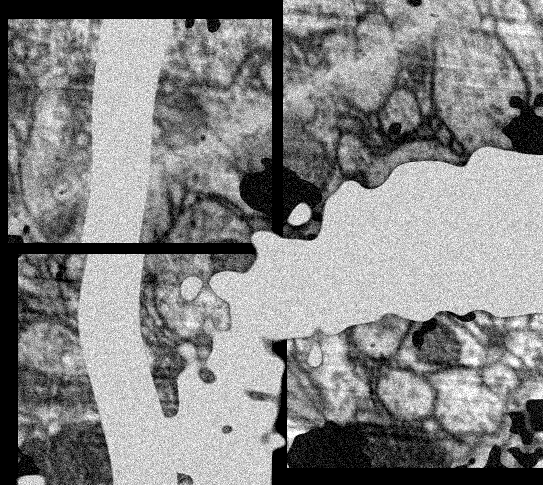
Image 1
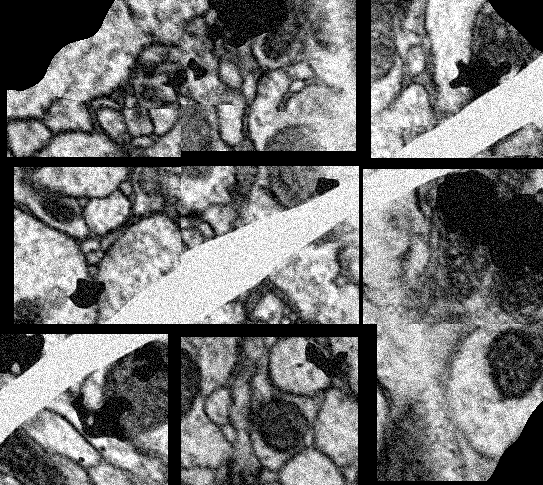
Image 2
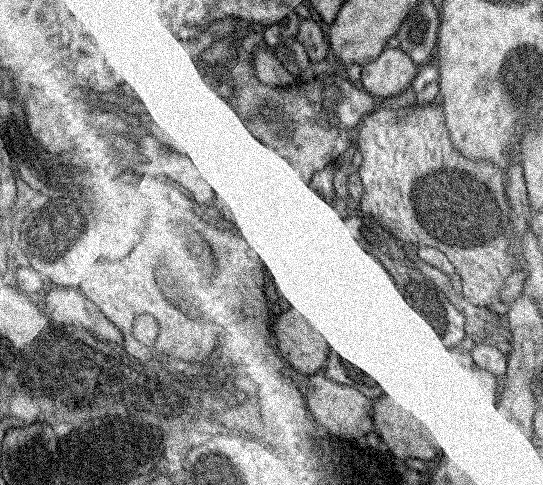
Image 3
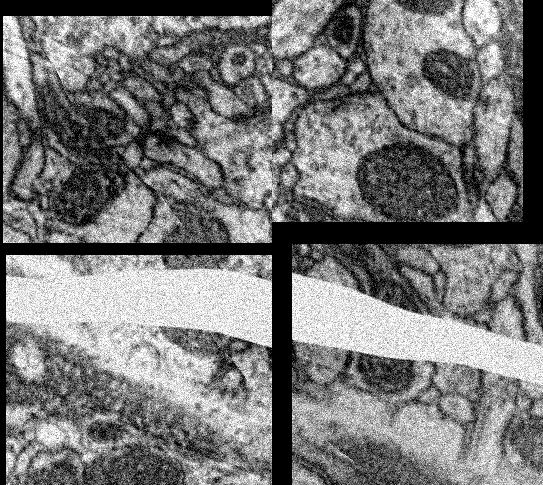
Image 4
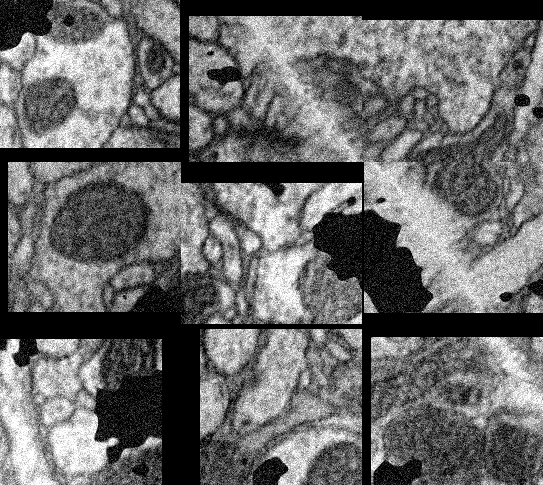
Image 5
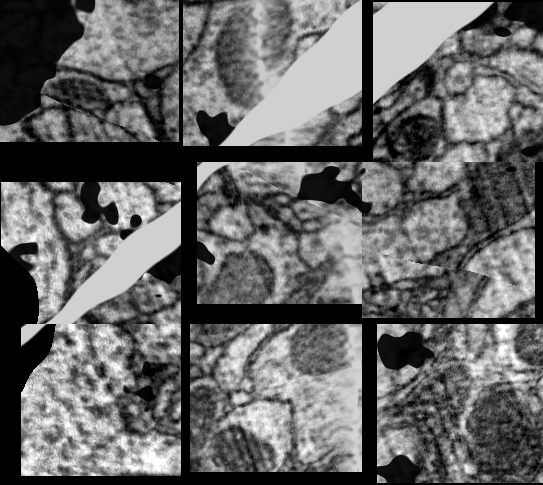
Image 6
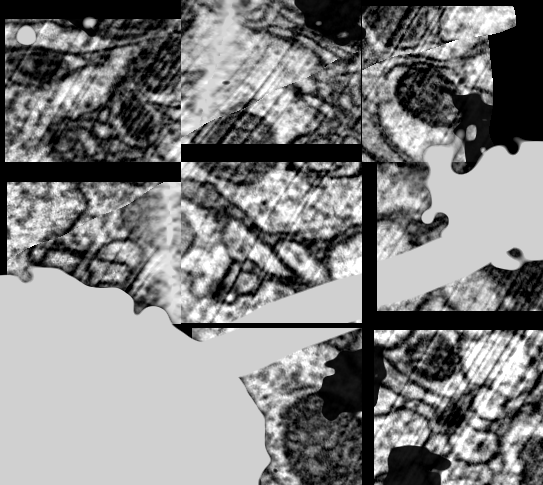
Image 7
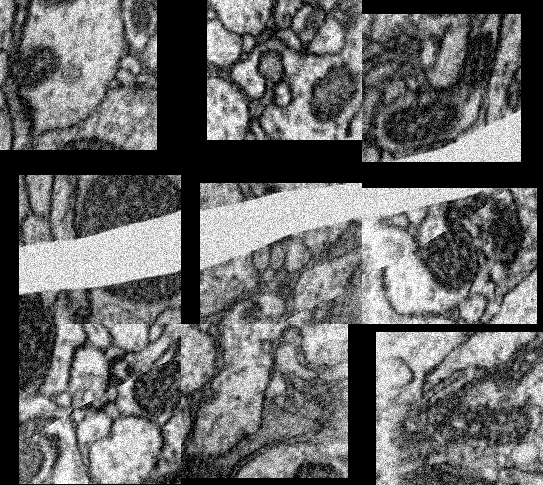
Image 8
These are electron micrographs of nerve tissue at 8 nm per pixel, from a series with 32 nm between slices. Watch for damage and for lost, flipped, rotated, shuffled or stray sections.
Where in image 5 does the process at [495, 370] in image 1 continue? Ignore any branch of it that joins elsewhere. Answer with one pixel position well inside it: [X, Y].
[57, 409]

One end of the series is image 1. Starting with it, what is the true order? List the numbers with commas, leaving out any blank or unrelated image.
1, 7, 6, 2, 8, 3, 4, 5

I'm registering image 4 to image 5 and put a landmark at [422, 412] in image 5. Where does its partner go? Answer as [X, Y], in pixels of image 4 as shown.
[146, 448]

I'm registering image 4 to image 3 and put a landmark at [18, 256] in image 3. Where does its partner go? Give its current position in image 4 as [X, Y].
[47, 222]

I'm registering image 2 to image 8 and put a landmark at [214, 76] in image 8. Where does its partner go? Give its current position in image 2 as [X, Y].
[127, 230]

